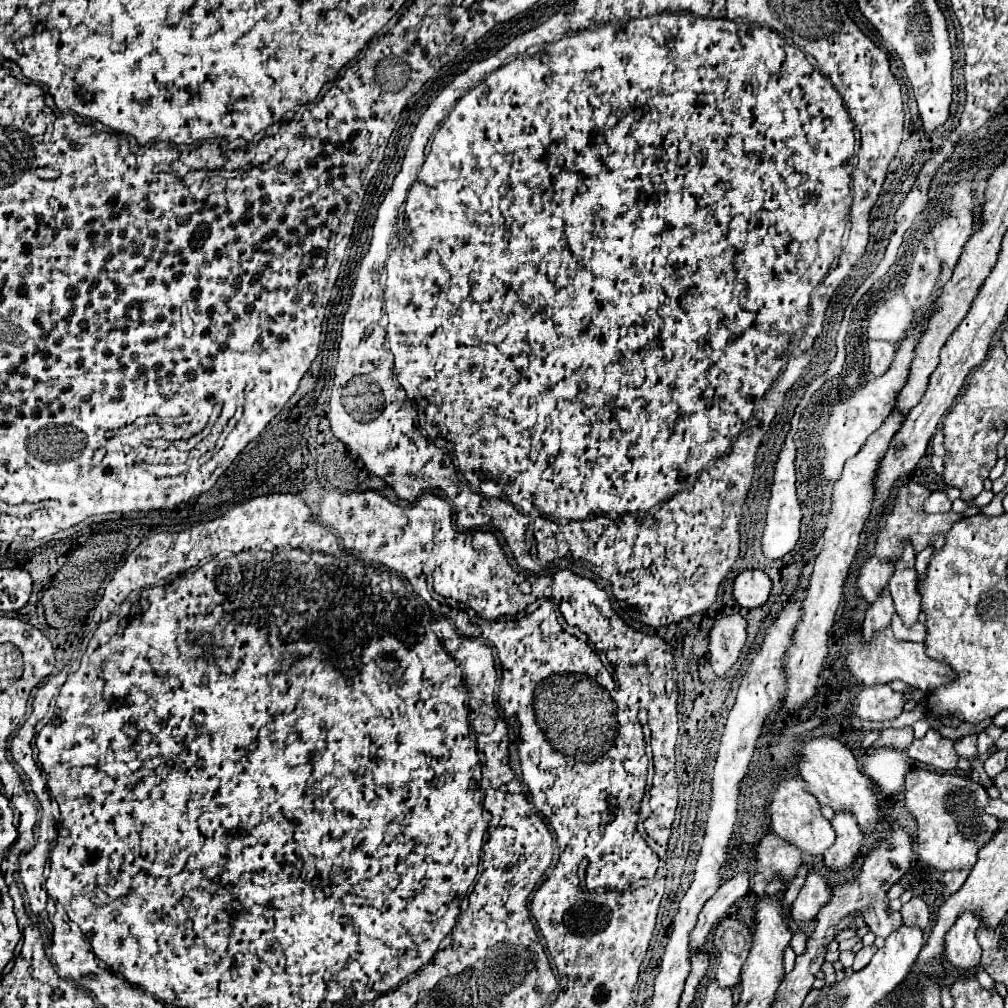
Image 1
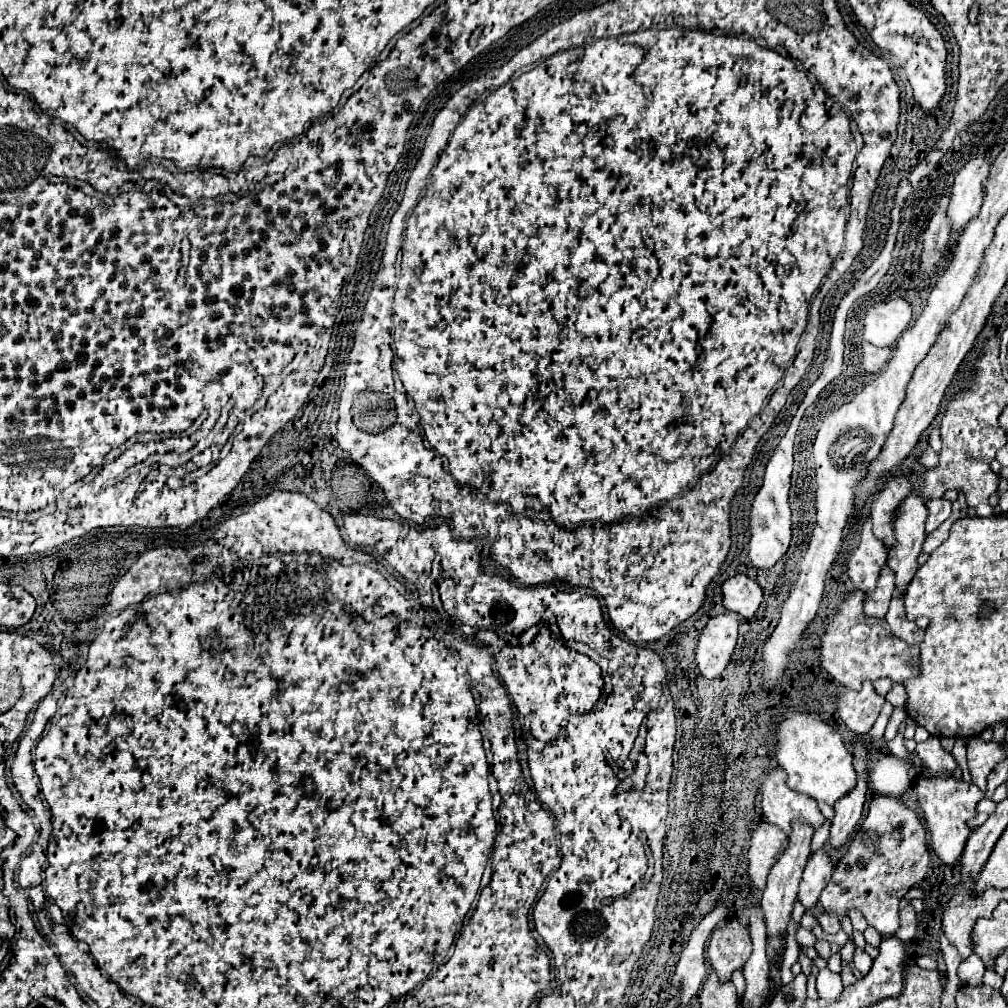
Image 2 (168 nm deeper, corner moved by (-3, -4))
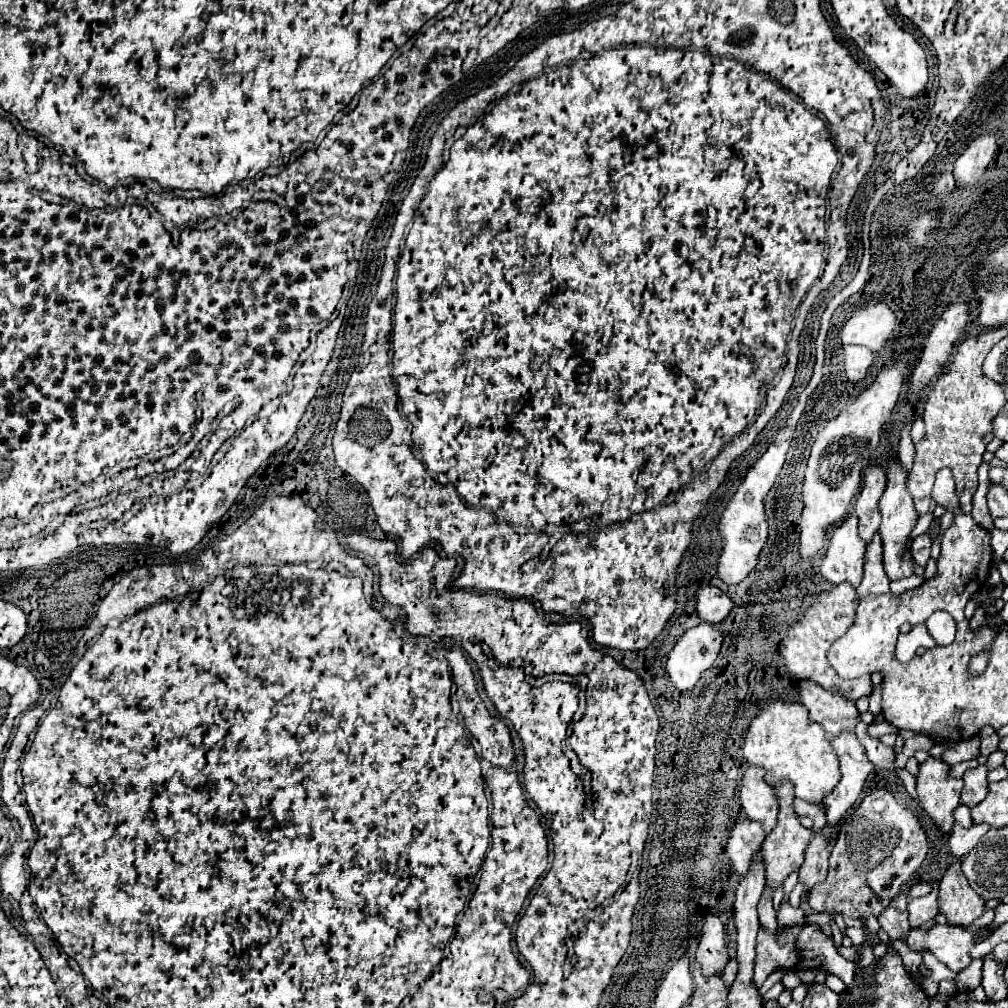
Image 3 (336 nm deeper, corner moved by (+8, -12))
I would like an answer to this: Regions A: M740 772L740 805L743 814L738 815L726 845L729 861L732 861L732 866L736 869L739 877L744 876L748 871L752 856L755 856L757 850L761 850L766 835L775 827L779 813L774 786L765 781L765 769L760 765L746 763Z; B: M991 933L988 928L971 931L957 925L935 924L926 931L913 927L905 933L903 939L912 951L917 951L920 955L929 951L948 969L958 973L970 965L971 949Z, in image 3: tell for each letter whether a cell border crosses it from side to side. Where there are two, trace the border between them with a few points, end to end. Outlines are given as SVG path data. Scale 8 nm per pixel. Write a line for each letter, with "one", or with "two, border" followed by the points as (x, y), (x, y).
A: two, border (743, 814), (755, 820), (766, 834)
B: one

